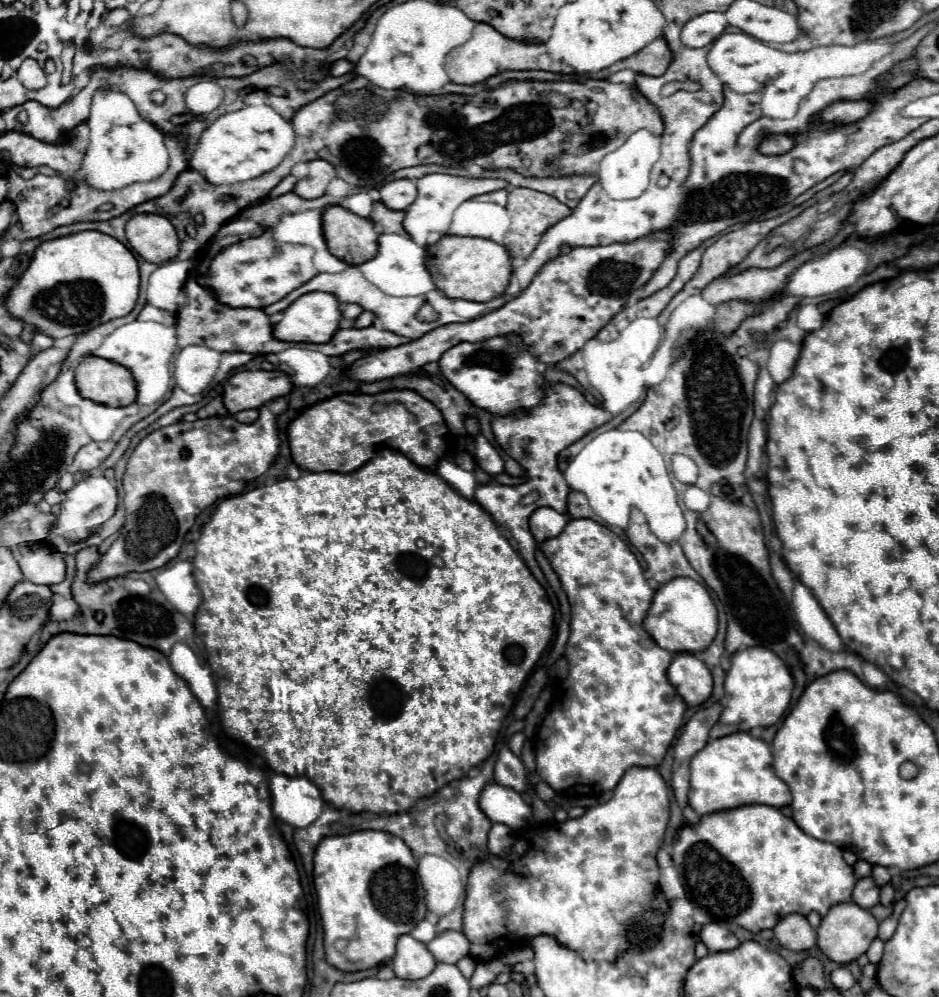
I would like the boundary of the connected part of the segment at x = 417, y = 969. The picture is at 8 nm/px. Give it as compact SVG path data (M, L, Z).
M402 935L396 945L392 967L400 979L422 979L434 971L436 959L424 943L416 941L412 935Z

